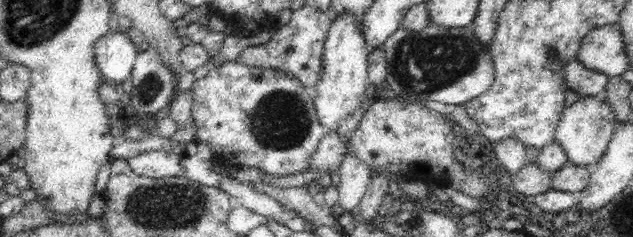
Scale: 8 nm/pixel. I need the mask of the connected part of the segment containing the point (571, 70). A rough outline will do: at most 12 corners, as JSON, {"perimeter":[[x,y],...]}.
{"perimeter":[[577,59],[564,62],[561,75],[580,97],[602,97],[607,75]]}

